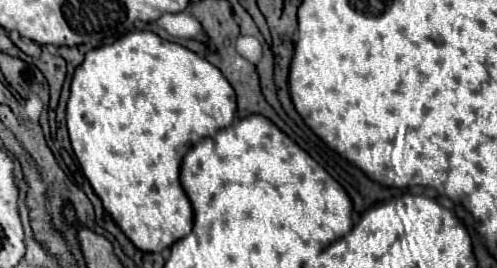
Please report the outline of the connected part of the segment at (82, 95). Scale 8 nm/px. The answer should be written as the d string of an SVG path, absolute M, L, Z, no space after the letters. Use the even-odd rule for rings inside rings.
M133 32L85 54L83 64L75 70L67 104L71 146L103 208L139 250L163 252L191 232L193 206L179 182L181 160L189 145L227 128L235 118L235 110L235 90L219 68L189 48L163 40L153 32Z

